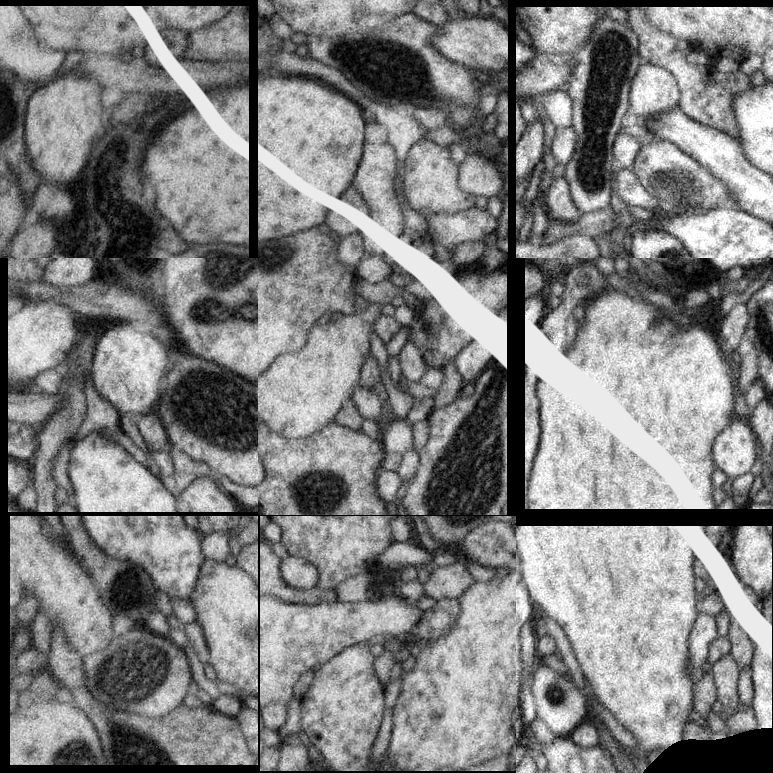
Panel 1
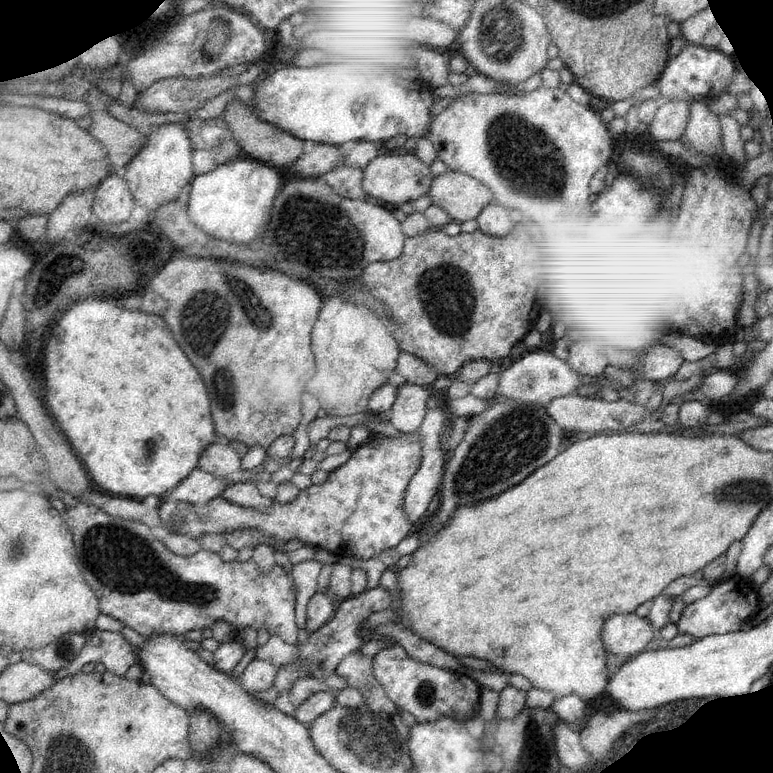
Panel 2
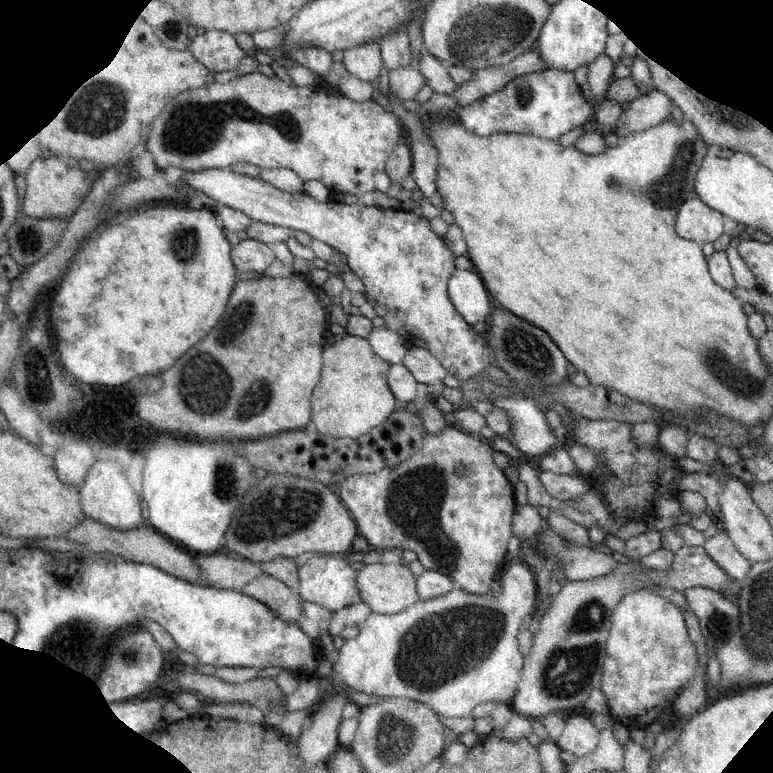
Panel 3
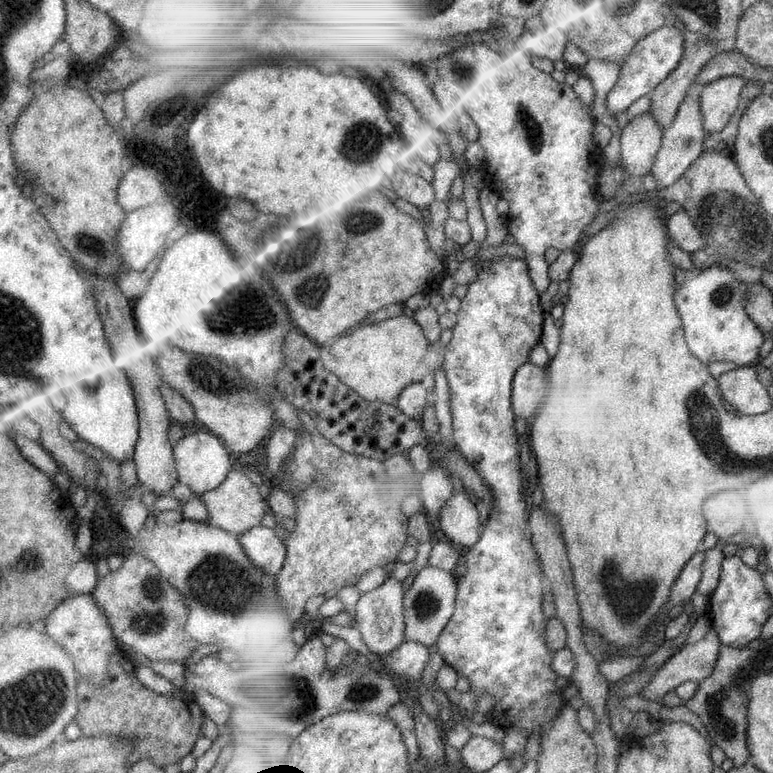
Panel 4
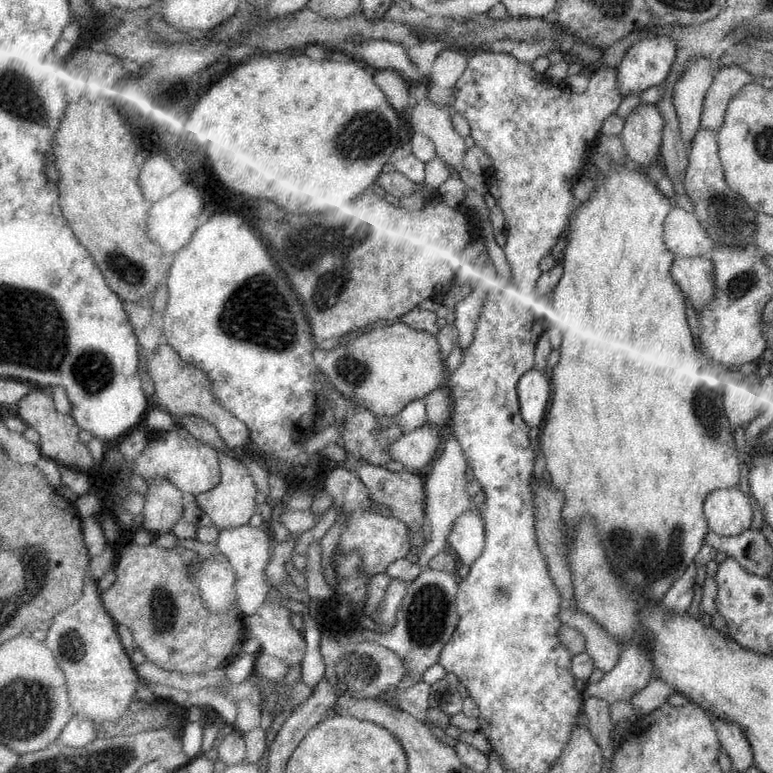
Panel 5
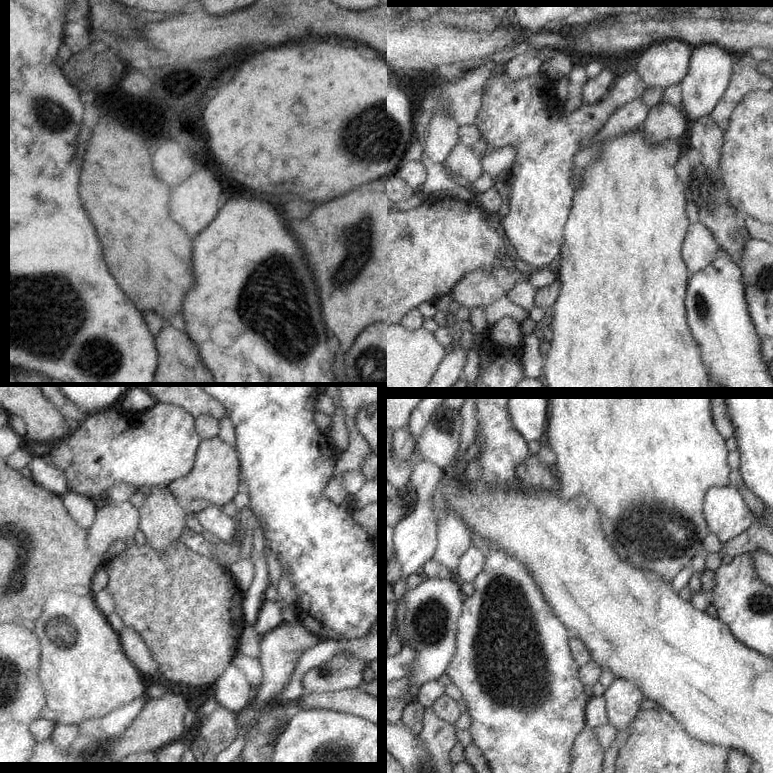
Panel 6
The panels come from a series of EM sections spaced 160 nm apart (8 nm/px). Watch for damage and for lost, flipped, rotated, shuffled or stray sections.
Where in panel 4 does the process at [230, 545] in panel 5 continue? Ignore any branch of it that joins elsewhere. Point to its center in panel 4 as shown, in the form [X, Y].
[263, 544]

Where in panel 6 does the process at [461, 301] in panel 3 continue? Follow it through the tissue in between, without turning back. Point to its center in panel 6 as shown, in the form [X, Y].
[529, 408]

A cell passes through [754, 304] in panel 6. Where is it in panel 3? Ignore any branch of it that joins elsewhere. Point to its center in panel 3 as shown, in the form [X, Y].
[549, 104]

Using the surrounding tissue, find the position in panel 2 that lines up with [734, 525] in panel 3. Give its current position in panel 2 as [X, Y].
[759, 364]

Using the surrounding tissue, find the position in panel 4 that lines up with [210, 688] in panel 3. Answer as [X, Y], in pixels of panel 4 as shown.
[48, 441]

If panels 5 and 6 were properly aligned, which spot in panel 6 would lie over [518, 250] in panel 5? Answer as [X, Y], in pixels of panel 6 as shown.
[522, 259]

